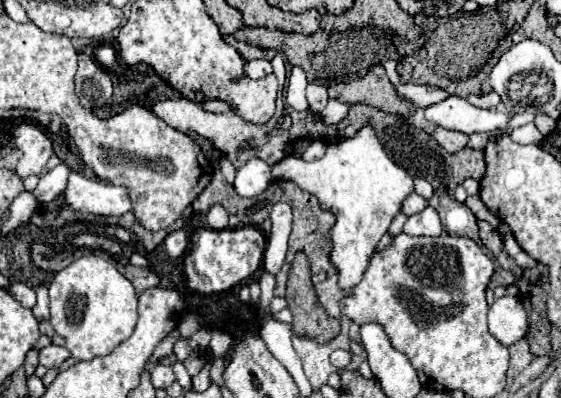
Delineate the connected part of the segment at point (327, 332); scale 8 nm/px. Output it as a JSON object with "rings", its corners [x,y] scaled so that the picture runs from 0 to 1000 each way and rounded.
{"rings":[[[528,636],[528,651],[517,671],[510,756],[513,776],[520,781],[520,822],[531,847],[553,847],[567,862],[585,862],[606,837],[606,807],[585,796],[578,771],[567,761],[553,701],[553,666],[542,636]]]}

